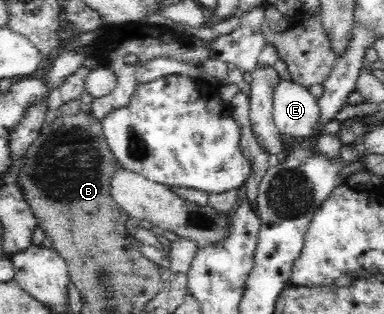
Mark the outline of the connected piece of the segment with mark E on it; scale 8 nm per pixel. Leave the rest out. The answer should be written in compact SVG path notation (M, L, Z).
M281 80L274 89L273 120L281 135L310 137L320 123L318 99L306 87Z

